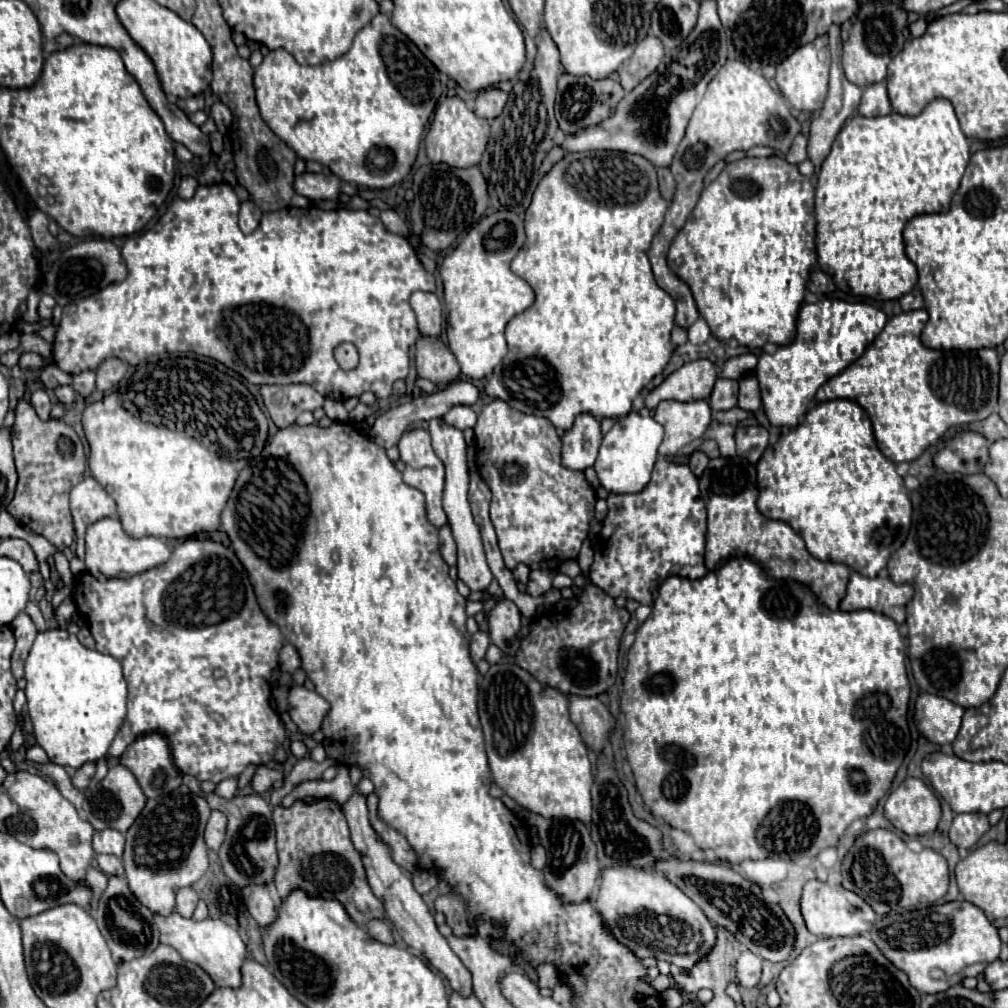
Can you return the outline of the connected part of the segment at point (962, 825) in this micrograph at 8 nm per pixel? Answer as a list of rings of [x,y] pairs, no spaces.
[[[957,814],[953,818],[949,838],[955,846],[961,848],[973,848],[977,840],[989,830],[989,820],[985,814]]]

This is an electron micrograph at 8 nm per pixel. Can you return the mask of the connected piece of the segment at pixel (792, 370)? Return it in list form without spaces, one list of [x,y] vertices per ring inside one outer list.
[[[819,300],[817,304],[803,304],[793,342],[779,346],[775,354],[761,354],[755,368],[771,426],[797,426],[813,402],[817,388],[855,362],[877,338],[885,322],[887,316],[864,301]]]

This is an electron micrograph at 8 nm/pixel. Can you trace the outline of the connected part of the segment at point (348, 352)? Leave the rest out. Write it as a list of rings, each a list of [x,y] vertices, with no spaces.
[[[341,344],[337,350],[335,350],[335,358],[339,362],[339,366],[343,370],[353,370],[359,362],[359,356],[357,356],[357,348],[353,344]]]

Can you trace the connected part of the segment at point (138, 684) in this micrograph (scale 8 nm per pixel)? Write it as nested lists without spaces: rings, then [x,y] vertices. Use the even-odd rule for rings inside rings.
[[[189,538],[185,542],[181,542],[171,558],[157,566],[157,568],[151,568],[147,572],[141,572],[137,576],[131,576],[131,578],[113,578],[113,580],[105,580],[105,582],[99,582],[95,580],[89,572],[81,574],[77,580],[75,580],[75,590],[73,590],[73,600],[77,604],[77,608],[87,616],[89,620],[89,630],[91,630],[91,636],[95,638],[97,642],[97,650],[99,652],[105,652],[109,656],[113,656],[115,660],[121,660],[121,668],[123,668],[123,676],[127,680],[127,688],[129,688],[129,696],[127,696],[127,716],[125,716],[125,722],[119,730],[119,738],[125,740],[125,744],[113,744],[111,746],[111,756],[121,756],[123,750],[141,734],[147,734],[147,732],[161,732],[161,736],[165,736],[165,740],[169,740],[169,748],[171,748],[171,756],[173,756],[173,762],[177,764],[177,768],[183,772],[183,774],[191,774],[195,776],[197,780],[211,780],[211,782],[221,782],[225,778],[237,778],[249,764],[255,764],[255,766],[261,766],[261,764],[267,764],[273,760],[273,754],[277,750],[277,746],[281,746],[285,742],[285,728],[277,716],[277,712],[271,708],[271,688],[269,688],[269,674],[273,668],[277,668],[277,654],[279,654],[279,648],[283,646],[283,636],[281,636],[281,630],[277,628],[277,624],[273,624],[259,608],[257,604],[257,598],[255,598],[255,592],[253,592],[253,586],[249,582],[249,576],[243,568],[243,564],[239,562],[239,558],[235,556],[235,552],[219,542],[213,542],[213,540],[197,540],[197,538]],[[237,596],[243,596],[243,604],[237,612]],[[223,676],[227,678],[229,686],[223,686]]]

